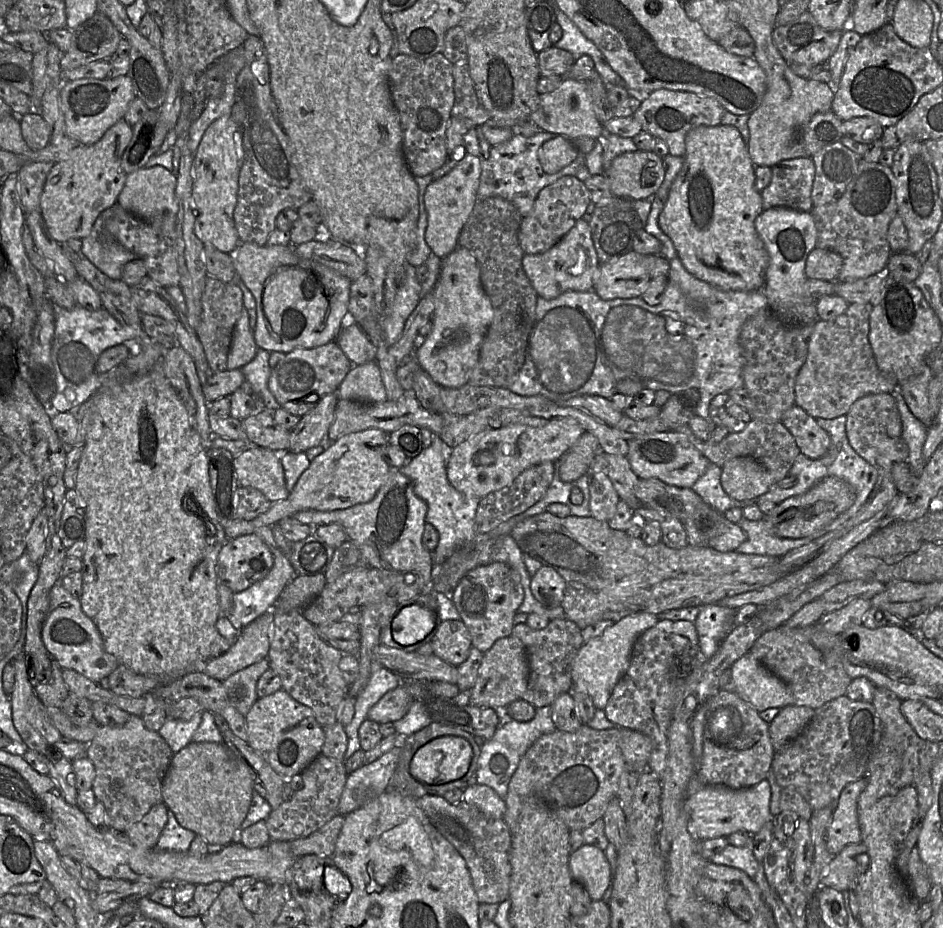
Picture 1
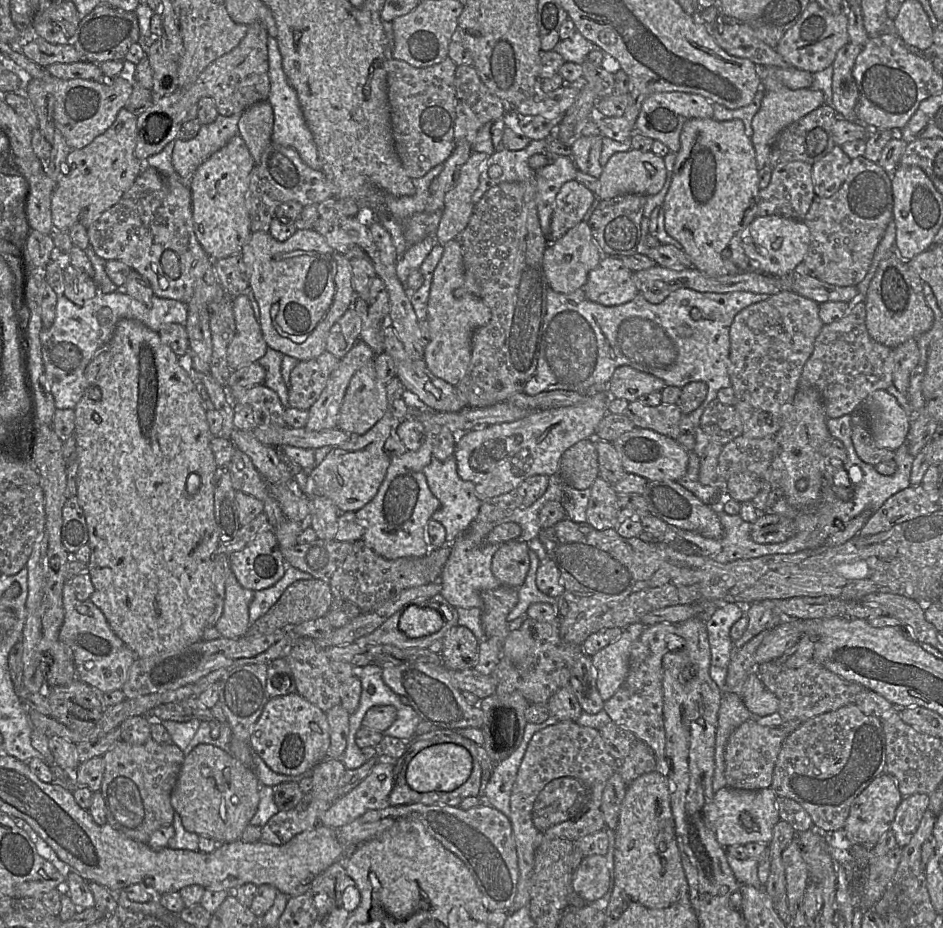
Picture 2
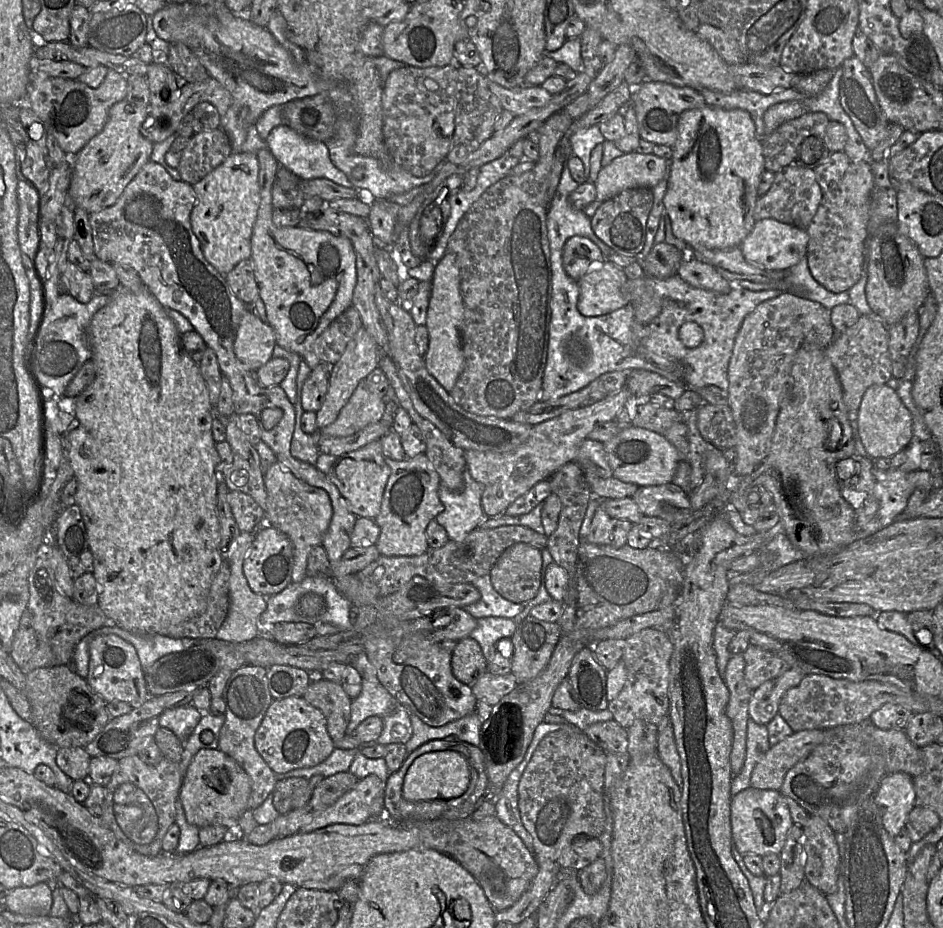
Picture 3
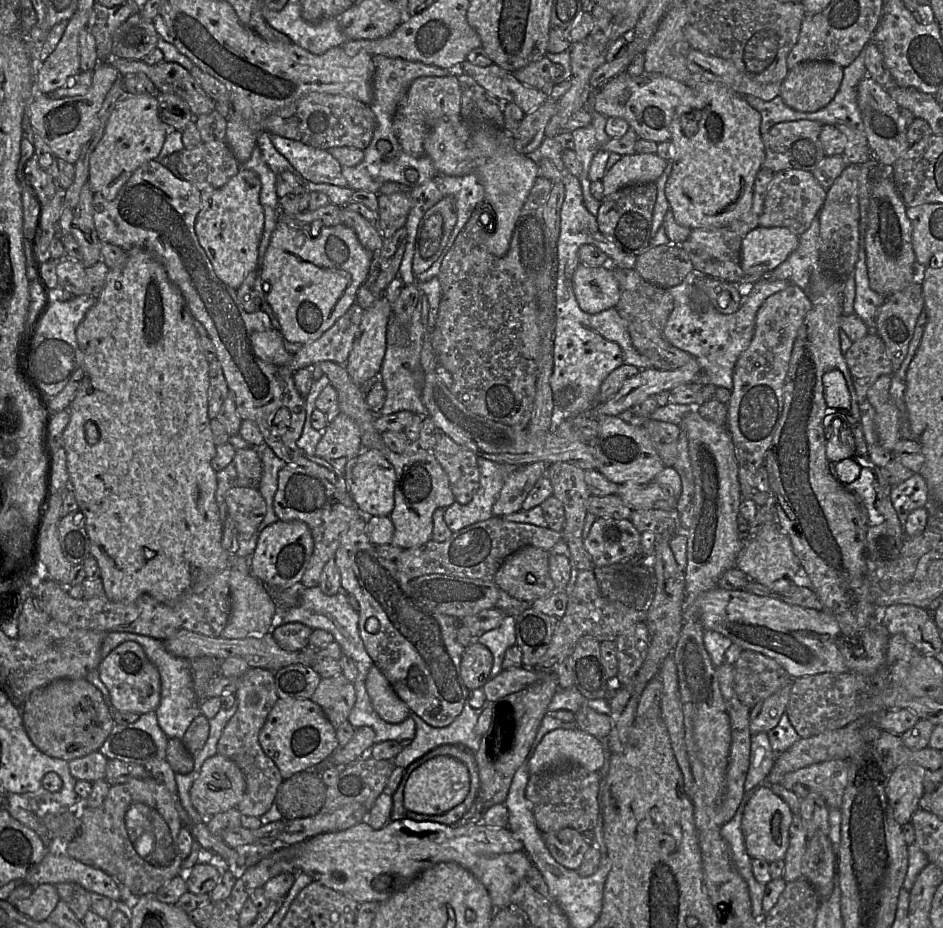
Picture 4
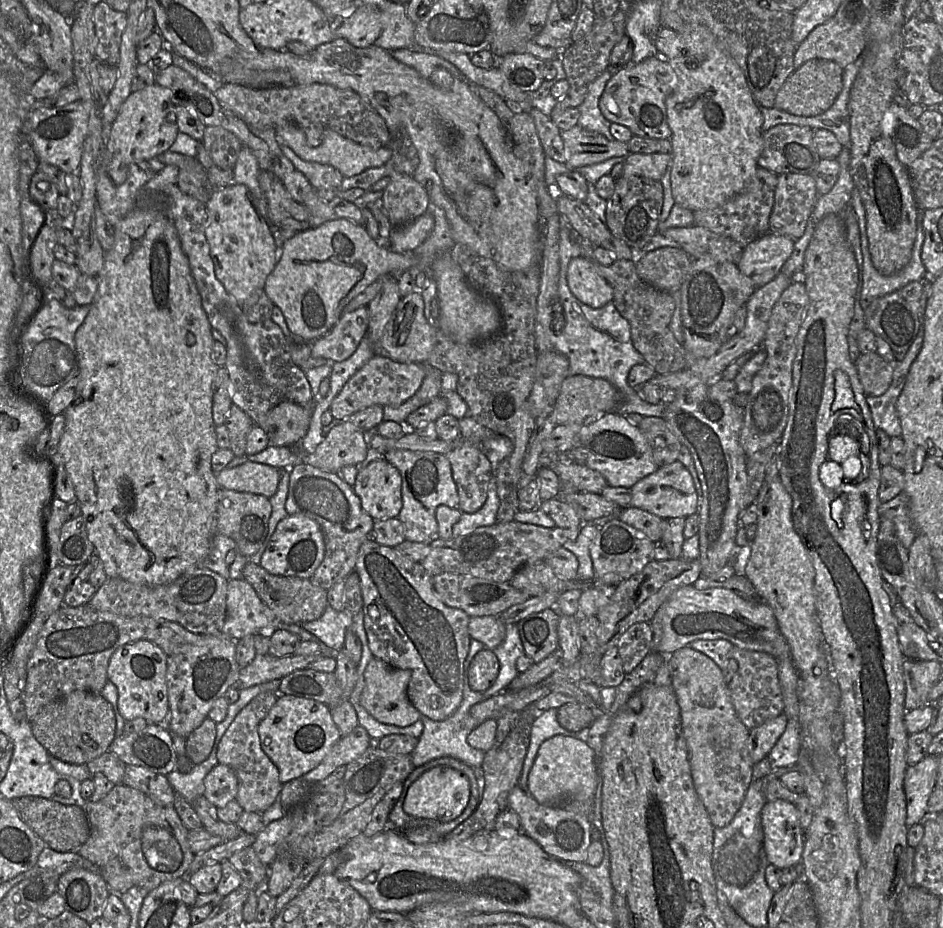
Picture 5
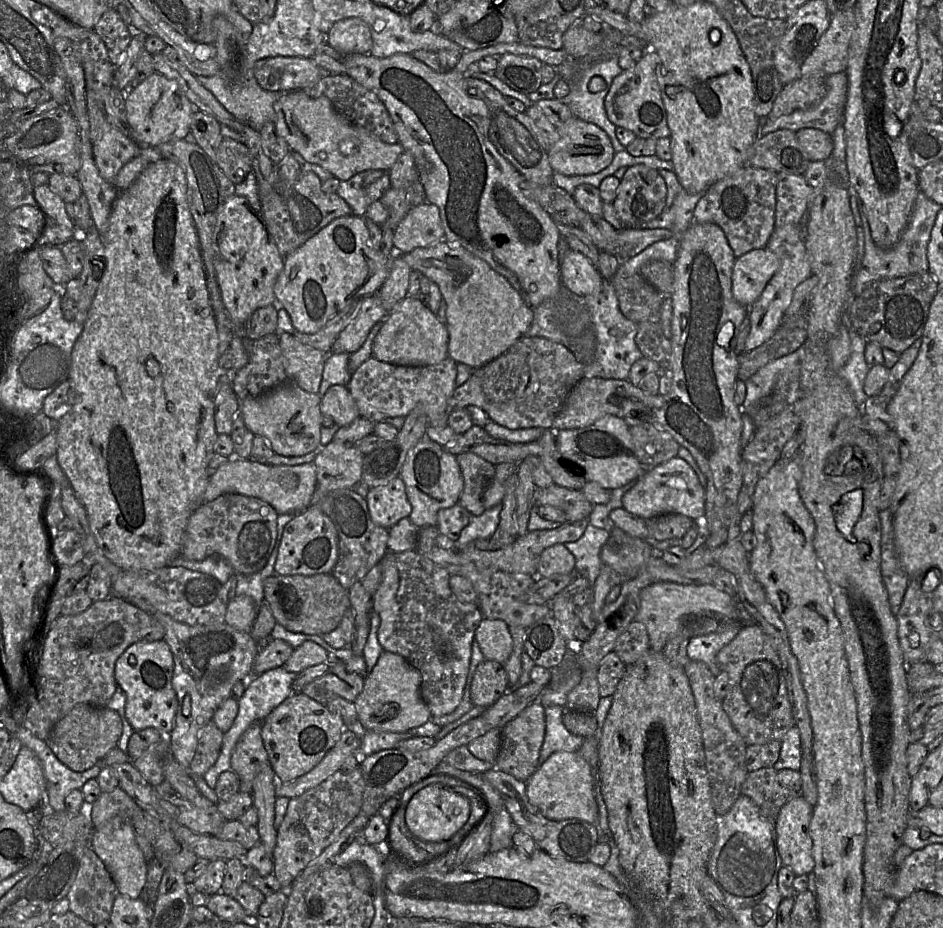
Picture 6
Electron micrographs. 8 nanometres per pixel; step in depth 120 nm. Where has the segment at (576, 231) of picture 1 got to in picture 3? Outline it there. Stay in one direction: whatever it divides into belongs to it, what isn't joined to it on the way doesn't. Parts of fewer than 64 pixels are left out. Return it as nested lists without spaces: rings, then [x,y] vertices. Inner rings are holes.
[[[573,236],[564,245],[562,260],[566,273],[579,281],[588,271],[606,261],[606,257],[590,239]]]

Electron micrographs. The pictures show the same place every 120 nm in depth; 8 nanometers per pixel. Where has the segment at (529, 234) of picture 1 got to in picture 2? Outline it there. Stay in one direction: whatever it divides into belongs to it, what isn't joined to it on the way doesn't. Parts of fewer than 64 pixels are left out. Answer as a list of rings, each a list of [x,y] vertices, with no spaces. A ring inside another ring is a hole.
[[[576,179],[564,183],[555,199],[548,244],[557,241],[580,223],[595,198],[595,194]]]

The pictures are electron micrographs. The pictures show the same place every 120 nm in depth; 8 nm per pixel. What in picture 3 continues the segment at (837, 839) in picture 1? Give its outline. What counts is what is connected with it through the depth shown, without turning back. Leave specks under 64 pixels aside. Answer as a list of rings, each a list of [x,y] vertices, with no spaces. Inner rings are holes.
[[[902,772],[886,774],[874,794],[883,826],[893,837],[905,828],[909,813],[915,807],[913,778]]]

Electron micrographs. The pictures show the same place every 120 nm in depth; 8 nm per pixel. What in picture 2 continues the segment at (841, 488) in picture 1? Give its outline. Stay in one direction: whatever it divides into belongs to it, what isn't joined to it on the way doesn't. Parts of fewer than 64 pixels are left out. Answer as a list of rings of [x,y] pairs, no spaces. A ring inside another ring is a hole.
[[[761,513],[752,524],[750,536],[757,543],[779,543],[795,534],[795,522],[783,515]]]

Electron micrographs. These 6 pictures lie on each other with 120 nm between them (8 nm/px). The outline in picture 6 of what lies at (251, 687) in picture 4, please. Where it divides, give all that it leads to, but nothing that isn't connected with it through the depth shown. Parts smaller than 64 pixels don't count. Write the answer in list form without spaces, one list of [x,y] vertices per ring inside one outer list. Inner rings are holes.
[[[262,722],[252,724],[238,740],[231,755],[231,771],[239,778],[240,792],[252,793],[255,777],[271,766],[262,741]]]

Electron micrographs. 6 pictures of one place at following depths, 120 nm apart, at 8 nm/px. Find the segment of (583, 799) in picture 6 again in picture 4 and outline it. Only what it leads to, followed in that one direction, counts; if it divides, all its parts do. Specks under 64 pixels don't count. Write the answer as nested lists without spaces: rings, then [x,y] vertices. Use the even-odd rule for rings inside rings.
[[[579,728],[556,729],[547,733],[529,761],[530,775],[539,775],[570,765],[591,772],[600,772],[605,761],[605,746],[601,740]]]

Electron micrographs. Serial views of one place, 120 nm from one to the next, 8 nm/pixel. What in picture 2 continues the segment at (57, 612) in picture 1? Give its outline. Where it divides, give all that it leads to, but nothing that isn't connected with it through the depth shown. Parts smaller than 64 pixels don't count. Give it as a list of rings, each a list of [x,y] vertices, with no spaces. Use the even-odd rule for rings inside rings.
[[[69,580],[63,586],[62,596],[64,620],[59,631],[59,639],[72,650],[76,678],[100,694],[121,690],[137,656],[112,631],[100,609],[90,600],[77,599]]]

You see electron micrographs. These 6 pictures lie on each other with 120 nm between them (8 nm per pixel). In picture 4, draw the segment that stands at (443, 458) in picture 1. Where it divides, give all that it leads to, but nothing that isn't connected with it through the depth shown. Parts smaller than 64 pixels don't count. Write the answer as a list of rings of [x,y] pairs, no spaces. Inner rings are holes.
[[[478,457],[478,466],[480,482],[473,499],[466,505],[455,501],[445,509],[444,520],[453,533],[492,518],[492,507],[506,477],[522,465],[503,465]]]

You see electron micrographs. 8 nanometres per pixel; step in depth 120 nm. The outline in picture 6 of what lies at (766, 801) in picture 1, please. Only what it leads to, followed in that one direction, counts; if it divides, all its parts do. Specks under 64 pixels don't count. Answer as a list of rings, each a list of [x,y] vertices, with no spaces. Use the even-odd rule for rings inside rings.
[[[800,794],[787,802],[774,820],[776,847],[783,866],[790,868],[796,875],[808,875],[815,866],[812,856],[812,838],[809,832],[814,806],[811,806]]]

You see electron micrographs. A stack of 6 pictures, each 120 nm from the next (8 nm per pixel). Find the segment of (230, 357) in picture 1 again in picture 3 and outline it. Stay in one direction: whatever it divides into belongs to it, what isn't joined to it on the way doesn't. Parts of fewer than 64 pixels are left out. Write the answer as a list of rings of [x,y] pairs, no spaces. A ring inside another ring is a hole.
[[[247,307],[233,345],[237,359],[249,370],[256,371],[273,358],[275,345],[273,328],[263,323],[255,312]]]

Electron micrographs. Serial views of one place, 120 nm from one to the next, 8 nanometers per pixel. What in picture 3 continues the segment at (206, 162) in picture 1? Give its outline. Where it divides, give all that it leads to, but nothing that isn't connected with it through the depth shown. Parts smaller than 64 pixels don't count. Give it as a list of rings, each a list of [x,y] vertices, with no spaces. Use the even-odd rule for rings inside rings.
[[[232,152],[218,167],[192,185],[196,203],[190,215],[193,233],[200,242],[205,259],[222,275],[228,274],[240,261],[251,257],[251,237],[260,206],[259,163],[256,154]]]

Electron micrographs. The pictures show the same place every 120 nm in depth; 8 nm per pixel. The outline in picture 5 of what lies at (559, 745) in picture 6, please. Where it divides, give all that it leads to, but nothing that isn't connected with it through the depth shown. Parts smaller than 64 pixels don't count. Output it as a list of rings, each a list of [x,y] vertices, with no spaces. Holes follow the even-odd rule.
[[[549,709],[537,713],[532,723],[530,743],[522,766],[522,772],[518,781],[518,786],[524,791],[527,791],[528,775],[531,767],[533,766],[533,762],[540,745],[545,740],[556,735],[571,736],[586,742],[587,737],[589,736],[589,728],[585,728],[576,733],[564,729],[557,720],[556,709]]]

